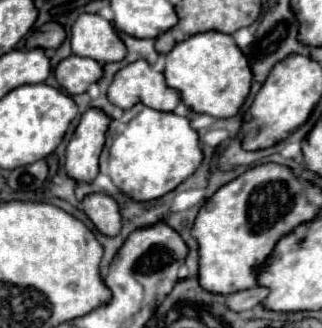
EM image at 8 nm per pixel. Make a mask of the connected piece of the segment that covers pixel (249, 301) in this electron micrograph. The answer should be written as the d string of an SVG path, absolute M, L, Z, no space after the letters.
M254 285L252 289L230 295L226 305L232 311L248 311L248 309L260 305L264 301L264 297L268 297L268 289L264 289L264 285Z

